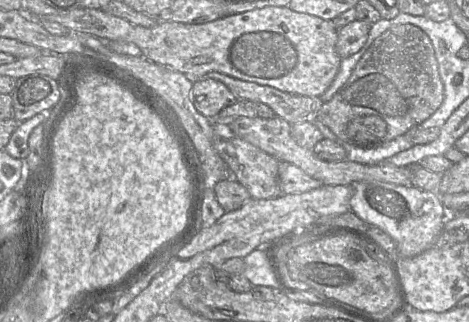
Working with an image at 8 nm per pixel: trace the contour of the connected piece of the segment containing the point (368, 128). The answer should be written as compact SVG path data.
M396 24L372 42L344 85L329 101L323 102L317 119L342 142L363 149L376 149L417 127L440 107L443 99L444 86L430 38L419 27Z

